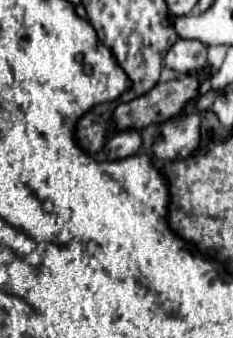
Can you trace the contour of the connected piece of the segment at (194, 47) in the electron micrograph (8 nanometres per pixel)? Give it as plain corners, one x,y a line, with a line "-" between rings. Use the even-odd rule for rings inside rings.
179,38
167,52
165,64
179,74
193,74
207,66
207,46
199,40
-
199,54
199,56
197,56

